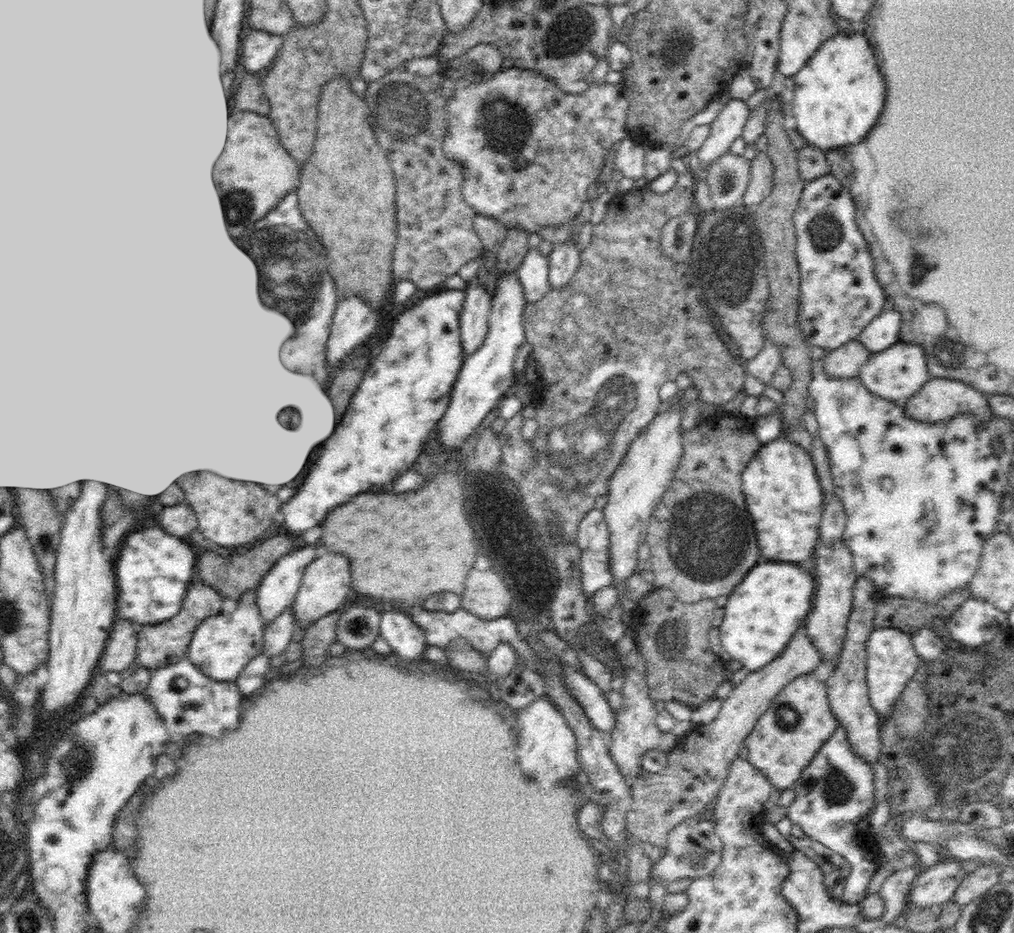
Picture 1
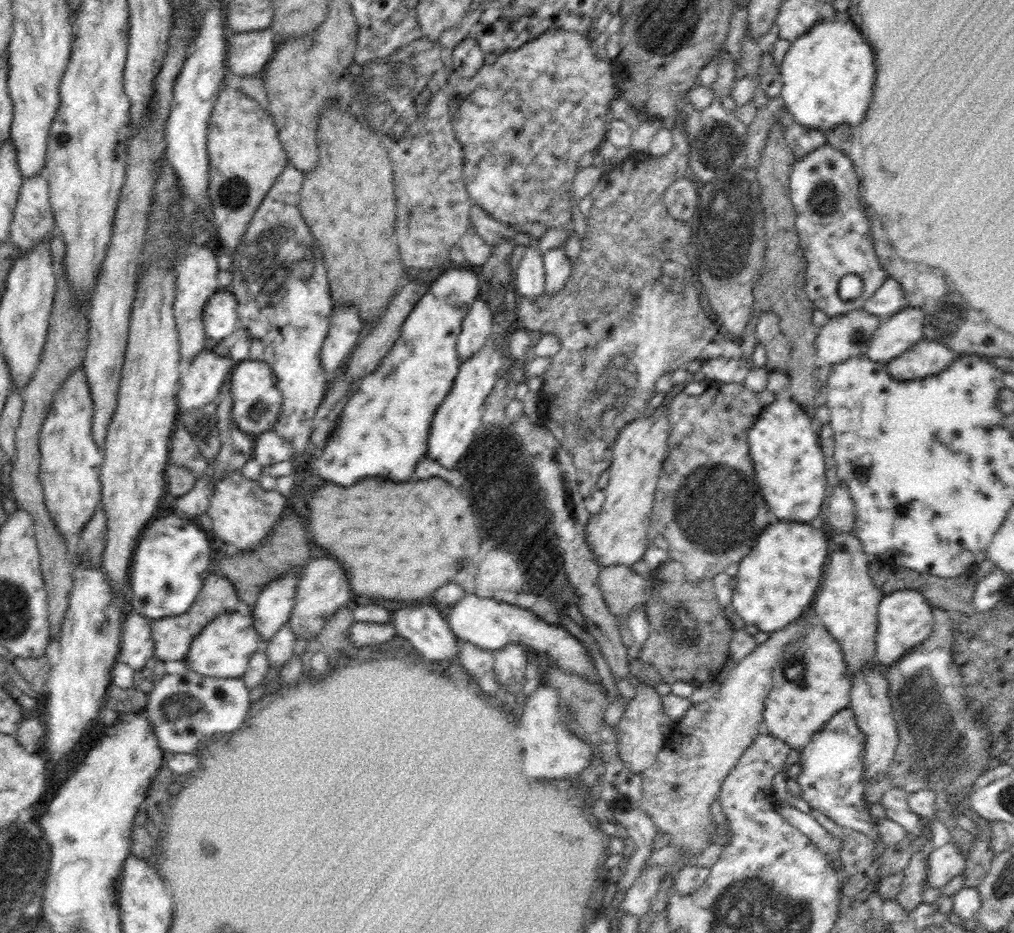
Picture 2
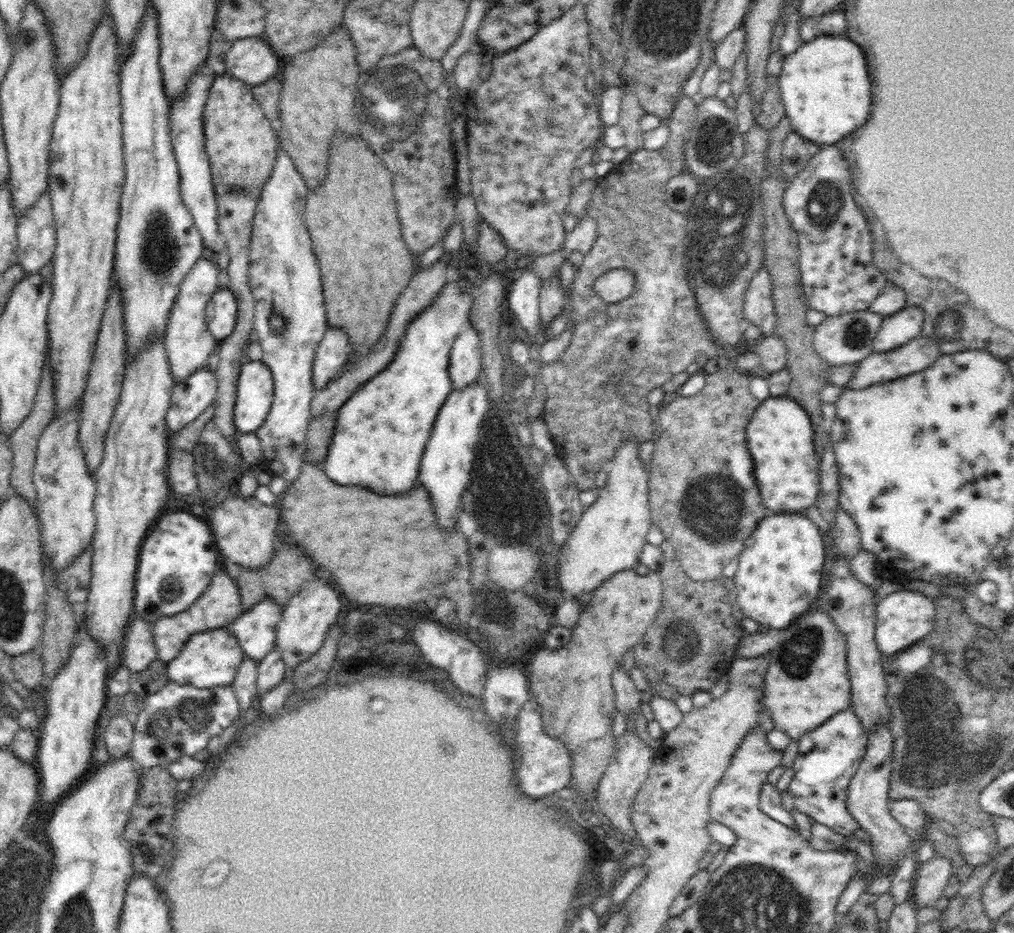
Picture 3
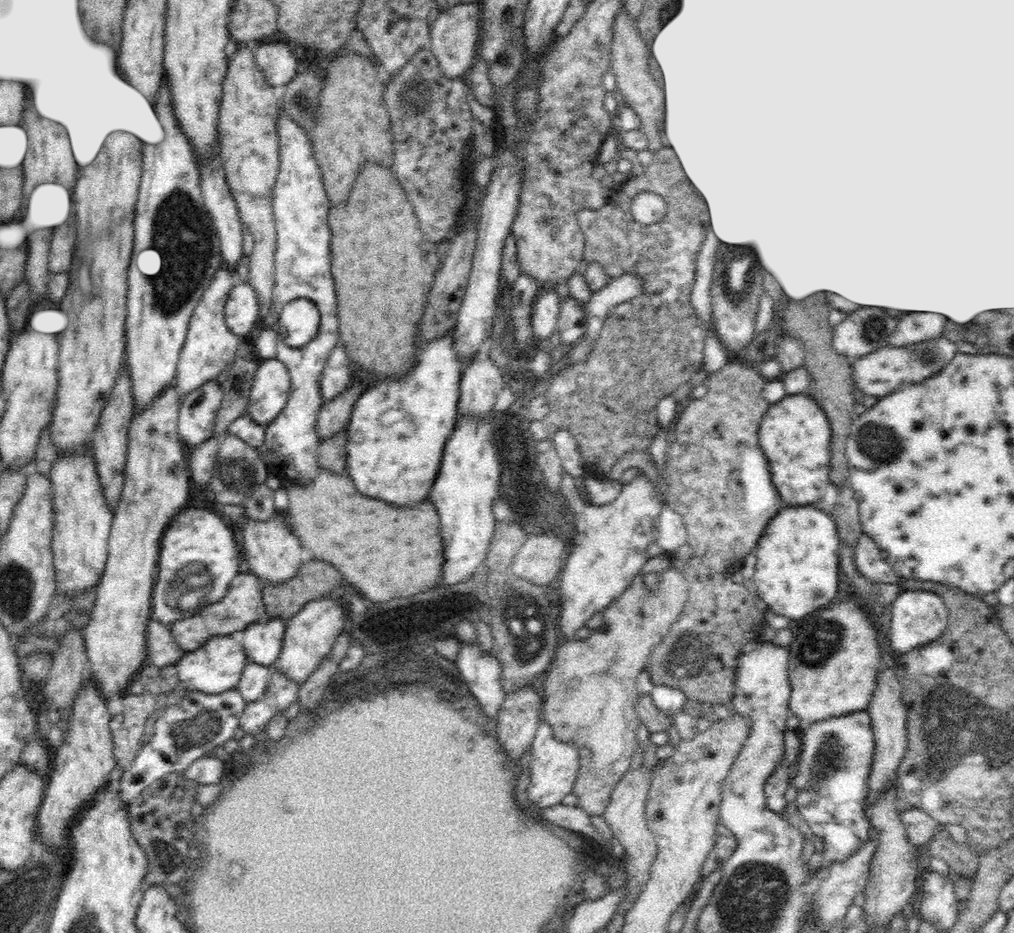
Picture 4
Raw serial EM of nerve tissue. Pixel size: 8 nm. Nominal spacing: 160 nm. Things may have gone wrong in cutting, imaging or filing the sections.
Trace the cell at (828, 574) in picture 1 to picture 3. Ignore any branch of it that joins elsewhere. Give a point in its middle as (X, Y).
(852, 606)

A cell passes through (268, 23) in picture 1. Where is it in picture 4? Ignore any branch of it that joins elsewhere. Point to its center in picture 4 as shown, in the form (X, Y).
(252, 18)

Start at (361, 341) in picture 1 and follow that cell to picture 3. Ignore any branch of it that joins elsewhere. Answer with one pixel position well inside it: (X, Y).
(333, 351)

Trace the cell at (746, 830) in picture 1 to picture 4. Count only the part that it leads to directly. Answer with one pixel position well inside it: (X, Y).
(766, 892)

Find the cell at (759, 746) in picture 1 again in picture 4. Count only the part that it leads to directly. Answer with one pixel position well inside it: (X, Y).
(834, 661)

